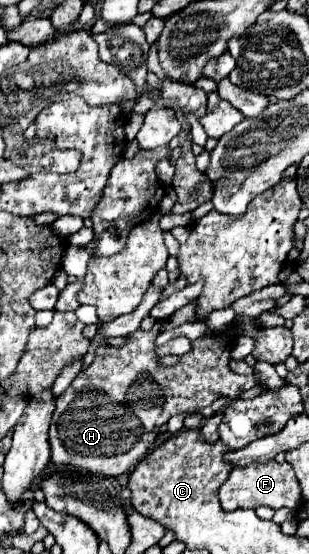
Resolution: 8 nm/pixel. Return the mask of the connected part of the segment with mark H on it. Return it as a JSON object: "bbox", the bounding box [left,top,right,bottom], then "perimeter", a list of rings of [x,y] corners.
{"bbox":[49,318,293,476],"perimeter":[[[239,318],[239,322],[227,328],[227,336],[225,332],[205,334],[191,342],[191,352],[181,356],[175,366],[161,366],[155,338],[165,324],[167,320],[159,320],[147,332],[133,332],[121,348],[97,348],[93,364],[81,370],[71,386],[57,396],[57,410],[49,428],[51,460],[57,466],[65,464],[93,474],[119,476],[145,456],[157,438],[157,428],[167,424],[171,416],[205,408],[219,396],[237,399],[241,392],[255,386],[254,377],[244,377],[230,369],[231,348],[237,336],[255,340],[253,358],[256,361],[285,362],[293,350],[289,328],[257,326],[251,318]]]}

